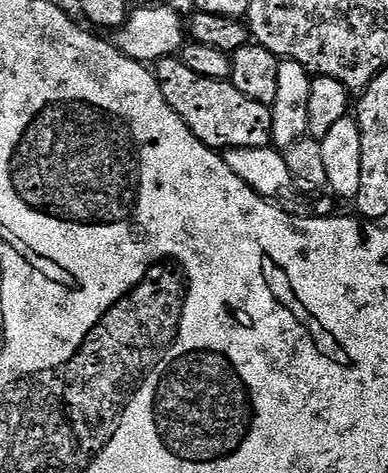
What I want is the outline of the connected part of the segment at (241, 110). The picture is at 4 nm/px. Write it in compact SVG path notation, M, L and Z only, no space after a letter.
M176 56L164 57L156 62L155 76L170 107L187 123L189 130L203 144L218 151L242 149L243 147L263 147L273 139L273 110L255 99L247 99L243 91L233 86L232 81L207 79L195 75Z

